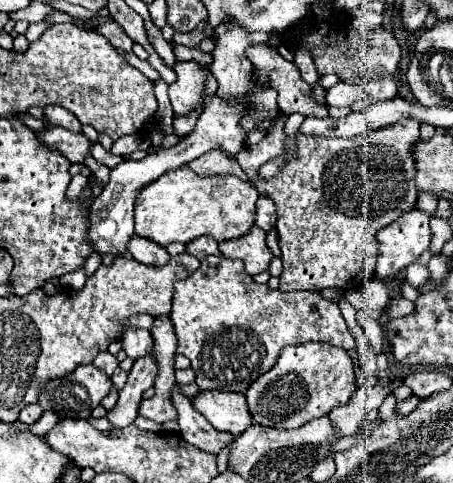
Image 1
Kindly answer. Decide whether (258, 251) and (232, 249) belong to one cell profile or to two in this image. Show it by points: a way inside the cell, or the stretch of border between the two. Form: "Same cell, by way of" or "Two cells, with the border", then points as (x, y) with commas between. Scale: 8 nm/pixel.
Same cell, by way of (245, 249)

